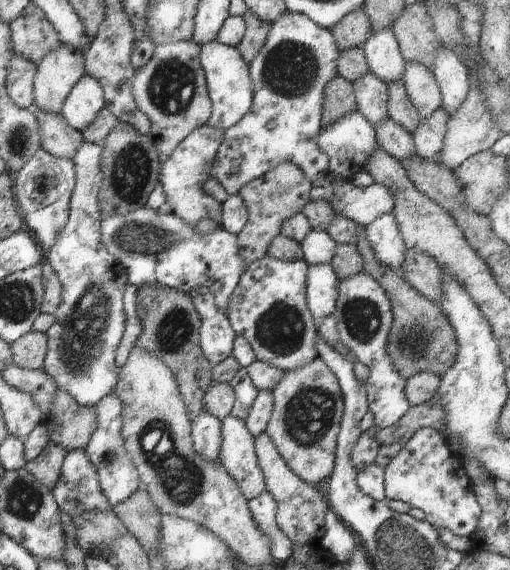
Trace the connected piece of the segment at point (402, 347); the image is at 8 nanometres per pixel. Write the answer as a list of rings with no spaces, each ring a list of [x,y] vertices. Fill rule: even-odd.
[[[357,226],[356,246],[363,260],[363,271],[382,286],[392,305],[393,324],[386,352],[390,355],[394,370],[397,370],[405,380],[424,371],[430,371],[441,377],[455,363],[458,350],[457,336],[449,318],[442,308],[410,286],[402,274],[380,265],[365,235],[364,226]]]

